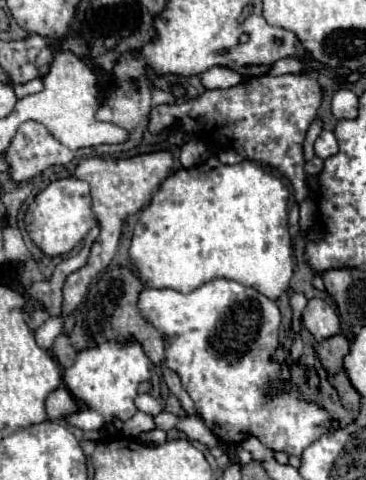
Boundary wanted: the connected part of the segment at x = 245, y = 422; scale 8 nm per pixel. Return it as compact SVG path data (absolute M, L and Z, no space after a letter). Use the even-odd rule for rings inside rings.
M217 277L187 295L173 289L143 289L139 295L139 309L143 317L165 335L167 367L181 377L181 383L193 399L197 413L219 441L239 443L247 435L255 435L265 447L273 451L283 451L287 455L301 457L303 449L321 437L321 421L333 419L325 409L301 401L289 385L289 369L271 361L271 355L277 349L277 331L281 315L275 301L267 299L259 291L239 285L237 281ZM281 379L287 379L285 391L275 393ZM267 387L271 387L273 391L271 397L265 393Z

